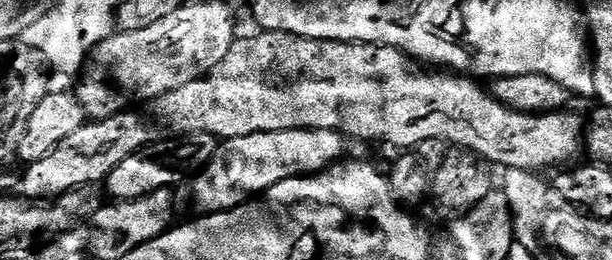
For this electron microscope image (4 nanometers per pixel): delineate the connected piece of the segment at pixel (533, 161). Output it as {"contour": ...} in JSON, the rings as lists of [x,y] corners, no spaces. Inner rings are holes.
{"contour":[[[267,30],[257,33],[258,34],[252,35],[251,38],[239,37],[232,44],[232,48],[228,48],[228,56],[224,56],[224,60],[220,60],[220,64],[216,64],[216,68],[212,68],[208,73],[202,75],[202,77],[192,80],[192,84],[184,84],[184,88],[176,88],[164,96],[154,98],[151,102],[139,105],[137,108],[120,112],[116,116],[87,121],[86,125],[78,128],[76,132],[72,132],[72,136],[68,136],[67,139],[63,140],[56,149],[48,152],[48,156],[44,156],[44,160],[29,163],[29,165],[23,169],[26,171],[18,178],[17,197],[22,200],[53,200],[64,196],[69,190],[94,188],[97,182],[98,185],[105,183],[106,178],[112,172],[112,168],[117,168],[122,161],[128,160],[128,156],[136,156],[136,152],[140,152],[146,146],[151,146],[153,142],[166,142],[170,138],[184,138],[188,134],[210,134],[213,138],[225,140],[235,138],[236,136],[252,136],[256,132],[336,130],[339,134],[350,140],[353,140],[353,138],[363,138],[366,142],[387,142],[390,146],[418,146],[421,142],[434,142],[437,138],[443,138],[444,141],[451,142],[449,144],[451,147],[459,150],[470,150],[475,156],[482,159],[483,162],[489,164],[491,167],[502,166],[501,169],[503,171],[528,170],[531,172],[546,172],[542,170],[550,169],[550,171],[553,171],[555,168],[562,168],[567,164],[573,163],[575,161],[573,158],[576,157],[578,153],[580,155],[583,153],[583,115],[581,118],[578,114],[570,114],[571,112],[555,112],[552,114],[525,114],[524,112],[516,112],[512,108],[500,104],[500,100],[496,100],[490,95],[489,89],[487,89],[485,85],[481,86],[481,84],[478,83],[481,81],[475,80],[470,76],[463,76],[458,72],[439,72],[434,68],[423,68],[415,59],[411,58],[409,54],[403,54],[402,51],[397,50],[395,46],[375,46],[373,42],[325,42],[324,40],[316,40],[315,38],[301,38],[295,34],[281,34],[279,30]]]}

